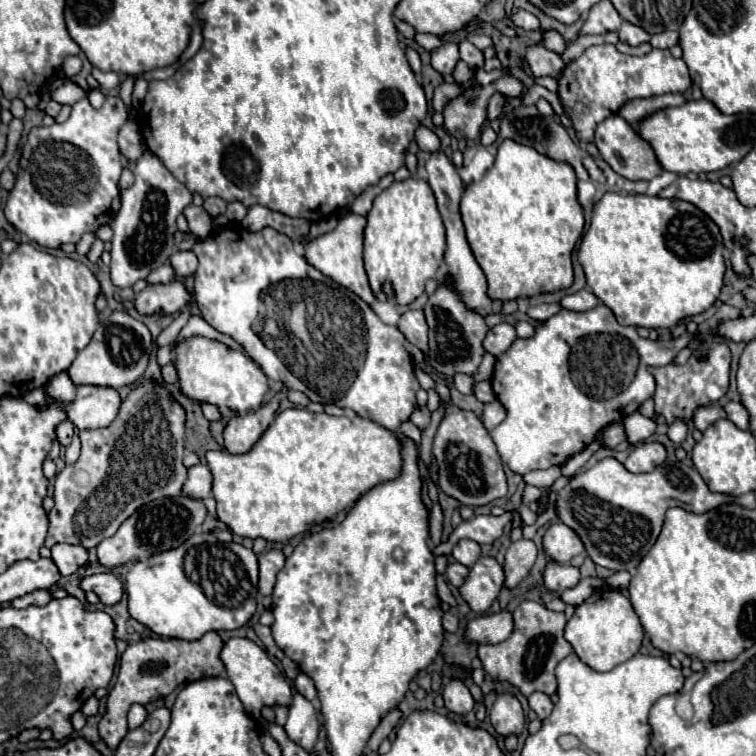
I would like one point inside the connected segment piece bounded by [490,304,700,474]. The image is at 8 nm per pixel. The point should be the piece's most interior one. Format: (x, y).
(581, 371)

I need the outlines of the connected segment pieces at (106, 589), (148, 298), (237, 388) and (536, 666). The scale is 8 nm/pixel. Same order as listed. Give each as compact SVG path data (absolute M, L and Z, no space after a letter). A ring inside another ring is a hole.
M94 574L82 580L82 590L94 590L102 604L118 604L124 594L124 582L114 574Z
M172 280L170 284L148 284L142 292L136 294L134 304L140 314L176 314L186 304L192 304L194 296L188 292L182 280Z
M192 336L174 344L174 356L174 368L178 372L180 390L192 402L216 404L218 408L226 406L238 414L262 406L264 394L268 392L268 378L262 372L262 368L254 360L246 358L242 352L236 352L226 344L210 338Z
M530 600L520 602L512 612L512 616L514 616L514 632L508 640L478 646L478 658L482 660L482 668L494 682L510 684L524 696L530 696L532 692L544 692L552 696L556 692L554 668L560 660L564 660L572 652L572 646L564 638L566 618L562 612L552 612L540 602ZM538 640L540 640L540 660L538 660Z

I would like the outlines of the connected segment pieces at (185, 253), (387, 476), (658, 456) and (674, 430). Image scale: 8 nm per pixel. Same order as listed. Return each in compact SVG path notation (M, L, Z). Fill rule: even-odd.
M176 250L168 262L174 266L178 278L186 278L186 276L192 276L198 268L198 258L192 250Z
M290 408L290 410L282 410L276 420L270 424L270 428L262 434L262 438L254 444L254 448L246 454L228 454L228 452L206 452L206 460L208 460L208 468L214 474L214 498L218 502L218 518L238 536L248 536L248 538L264 538L270 542L286 542L298 534L304 534L310 526L314 524L324 524L324 522L334 522L338 516L346 516L348 508L352 508L362 494L366 494L370 488L394 480L402 474L402 442L396 438L394 432L390 432L388 428L382 428L380 424L366 420L362 416L354 416L354 418L346 418L346 416L328 416L326 412L322 414L312 414L304 408Z
M642 442L628 454L624 466L630 472L650 472L666 460L666 448L660 442Z
M678 418L669 426L667 435L674 443L681 444L685 440L687 433L687 424Z

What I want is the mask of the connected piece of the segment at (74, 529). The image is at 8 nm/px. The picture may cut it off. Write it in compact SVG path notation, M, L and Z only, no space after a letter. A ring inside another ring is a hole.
M142 382L134 388L122 402L114 422L100 430L80 432L82 454L76 464L66 464L66 468L56 476L54 508L48 512L50 528L44 546L52 548L58 542L80 544L82 548L94 548L104 538L116 534L118 526L130 518L140 506L168 496L184 496L182 486L188 478L188 468L184 466L184 410L178 402L170 398L164 386L154 386L152 382Z

